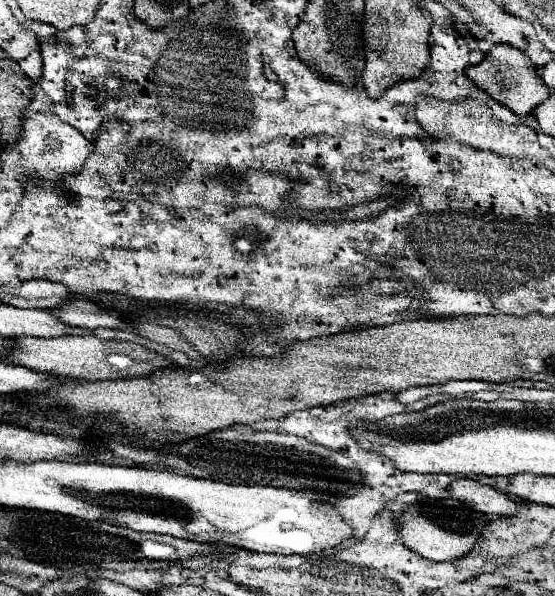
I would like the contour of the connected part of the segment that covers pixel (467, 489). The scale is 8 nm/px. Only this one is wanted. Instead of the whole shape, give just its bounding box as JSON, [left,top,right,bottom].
[447,478,517,516]

